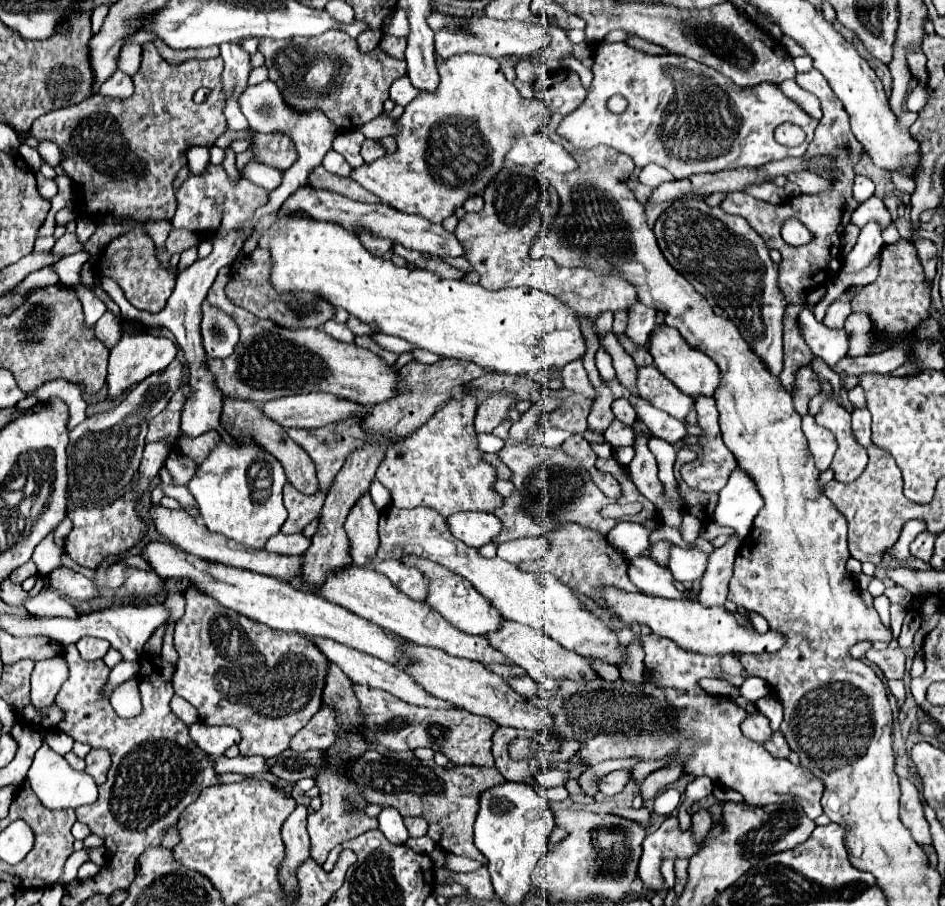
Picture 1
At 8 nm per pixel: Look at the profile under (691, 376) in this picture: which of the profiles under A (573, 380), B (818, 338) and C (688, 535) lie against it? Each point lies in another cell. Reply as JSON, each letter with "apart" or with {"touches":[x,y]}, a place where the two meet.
{"A":"apart","B":"apart","C":"apart"}

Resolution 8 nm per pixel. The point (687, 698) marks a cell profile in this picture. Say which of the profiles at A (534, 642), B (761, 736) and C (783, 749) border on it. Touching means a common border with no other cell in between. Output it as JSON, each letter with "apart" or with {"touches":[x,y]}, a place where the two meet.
{"A":{"touches":[568,679]},"B":{"touches":[745,736]},"C":{"touches":[772,754]}}

